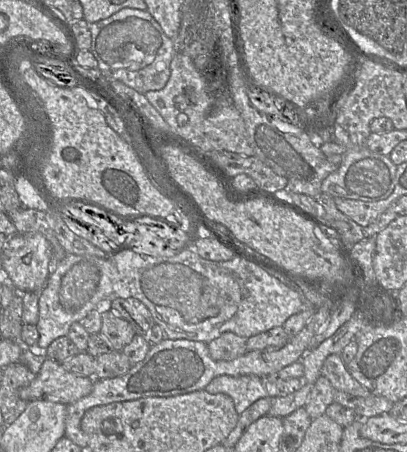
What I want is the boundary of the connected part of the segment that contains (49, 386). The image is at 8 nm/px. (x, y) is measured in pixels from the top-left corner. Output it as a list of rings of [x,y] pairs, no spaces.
[[[47,358],[35,379],[21,388],[19,396],[26,402],[48,400],[70,405],[87,396],[95,379],[67,371],[60,362]]]

